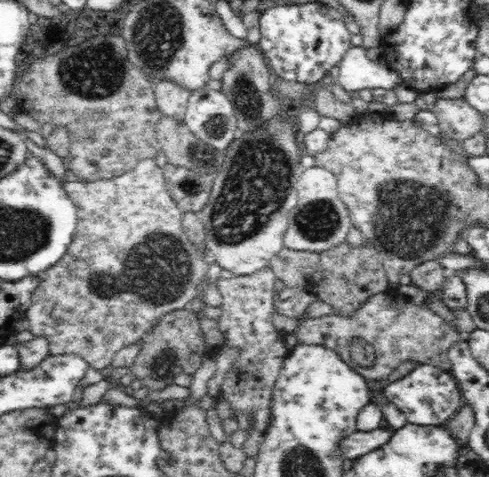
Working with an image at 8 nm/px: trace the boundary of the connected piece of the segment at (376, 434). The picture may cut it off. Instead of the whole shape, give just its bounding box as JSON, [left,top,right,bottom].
[343,427,398,459]

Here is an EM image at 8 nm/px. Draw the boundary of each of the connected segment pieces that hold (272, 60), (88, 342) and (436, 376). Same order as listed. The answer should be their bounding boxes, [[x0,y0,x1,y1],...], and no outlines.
[[258,1,353,83],[25,157,212,370],[382,364,465,427]]

